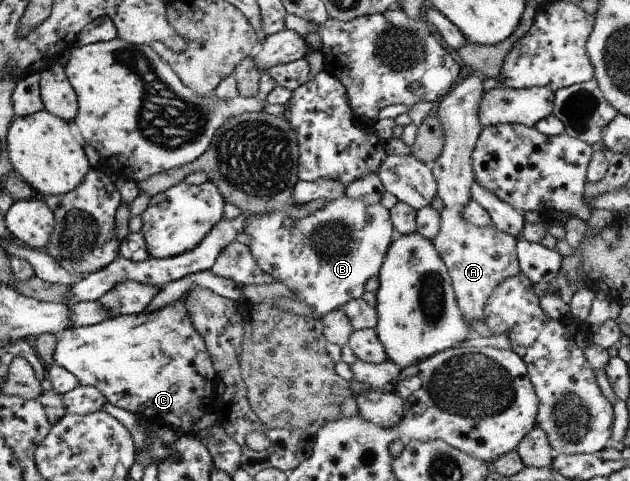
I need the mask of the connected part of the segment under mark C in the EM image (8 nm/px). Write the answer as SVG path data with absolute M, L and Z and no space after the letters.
M183 297L152 312L143 311L137 315L119 315L117 317L107 318L92 326L81 326L78 328L69 327L58 335L54 360L55 363L63 366L67 371L70 371L75 375L81 386L96 387L107 398L107 402L112 403L117 407L122 407L124 410L130 411L141 418L145 418L150 425L153 425L153 427L157 427L158 425L173 425L172 428L175 429L179 435L192 433L192 425L202 415L208 414L209 412L219 412L221 410L221 401L215 395L215 387L219 375L217 375L214 370L203 336L199 335L199 332L195 329L195 326L189 317L188 309L186 308Z

